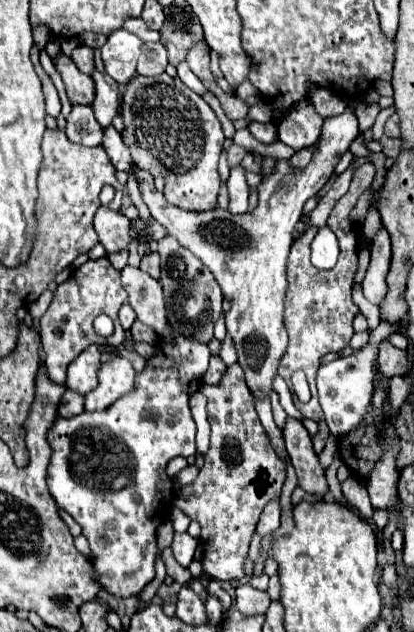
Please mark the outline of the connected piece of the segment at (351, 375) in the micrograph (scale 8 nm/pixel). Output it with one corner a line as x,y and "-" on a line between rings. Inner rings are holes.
381,323
377,329
371,331
369,341
365,347
353,351
347,357
335,359
327,365
321,365
317,373
317,389
319,389
319,405
323,407
325,421
329,425
330,434
333,437
347,435
357,423
361,423
361,415
365,415
371,393
373,393
373,377
375,377
375,359
379,353
379,343
387,337
397,333
397,327
391,327
389,323

